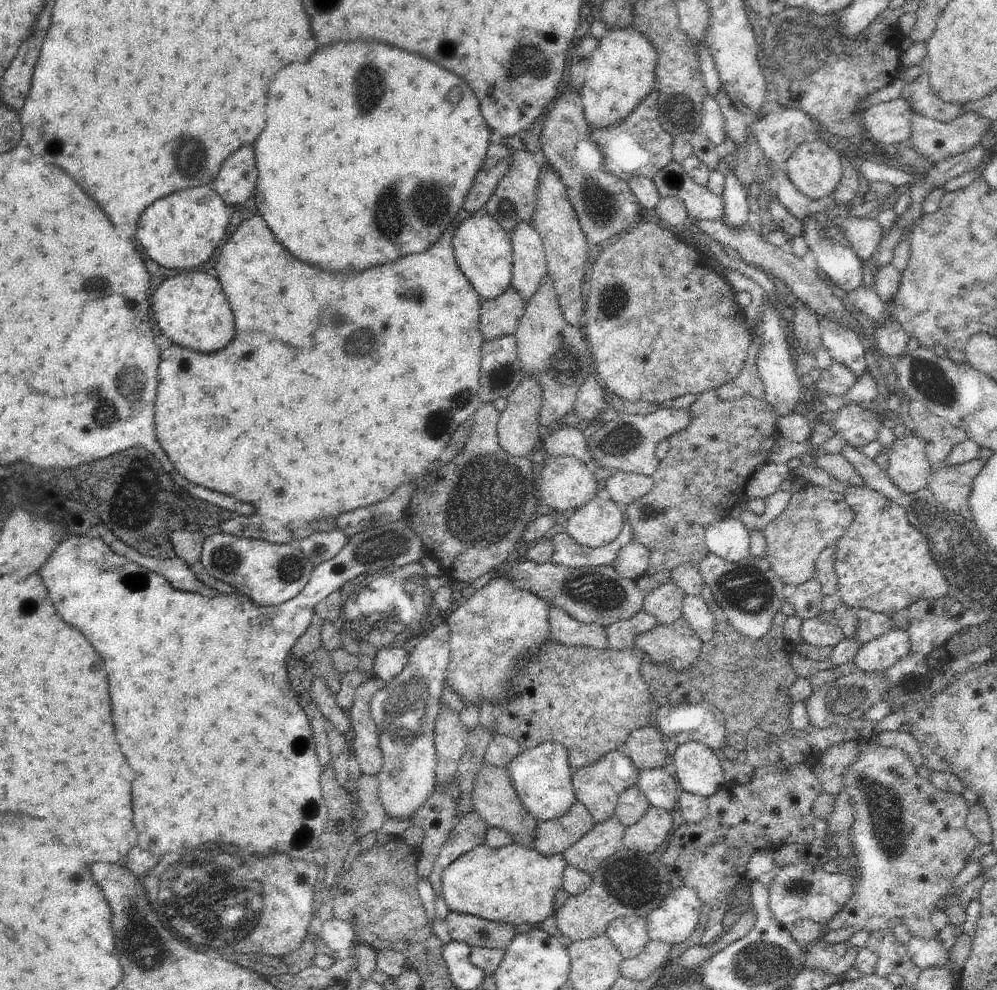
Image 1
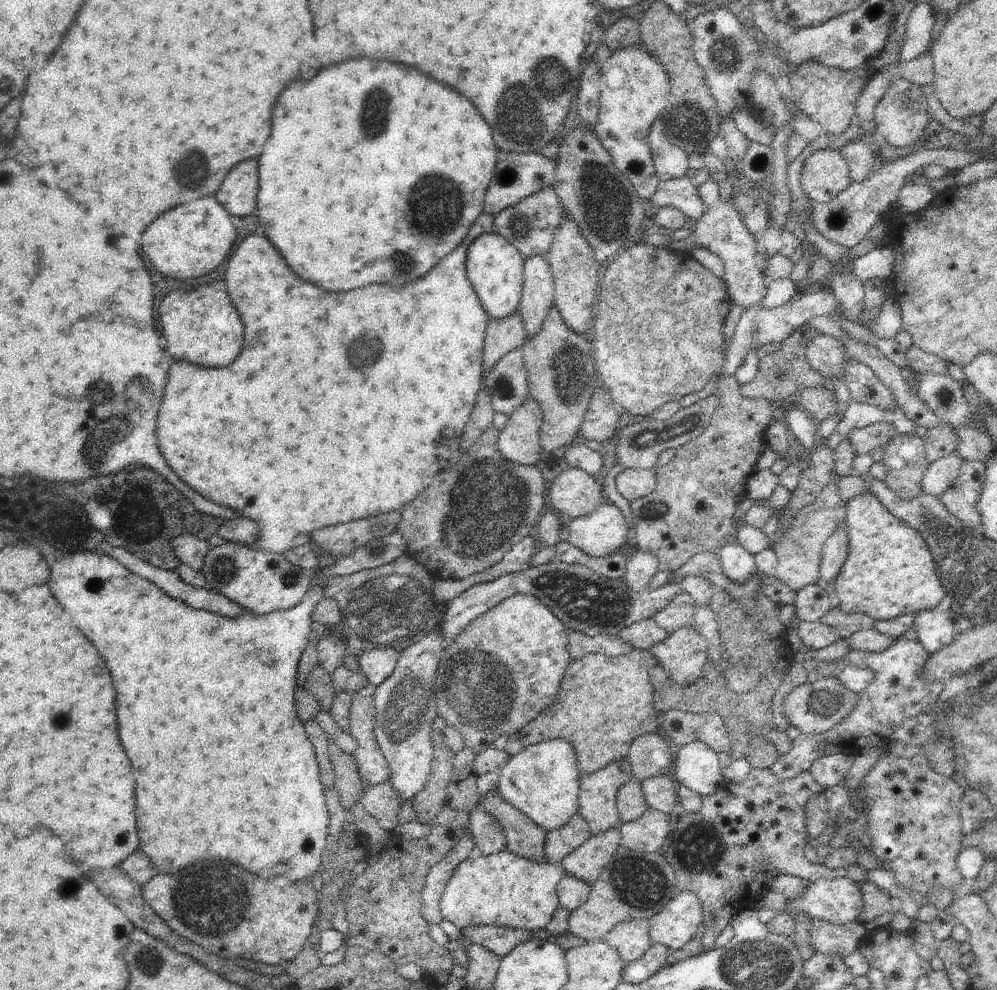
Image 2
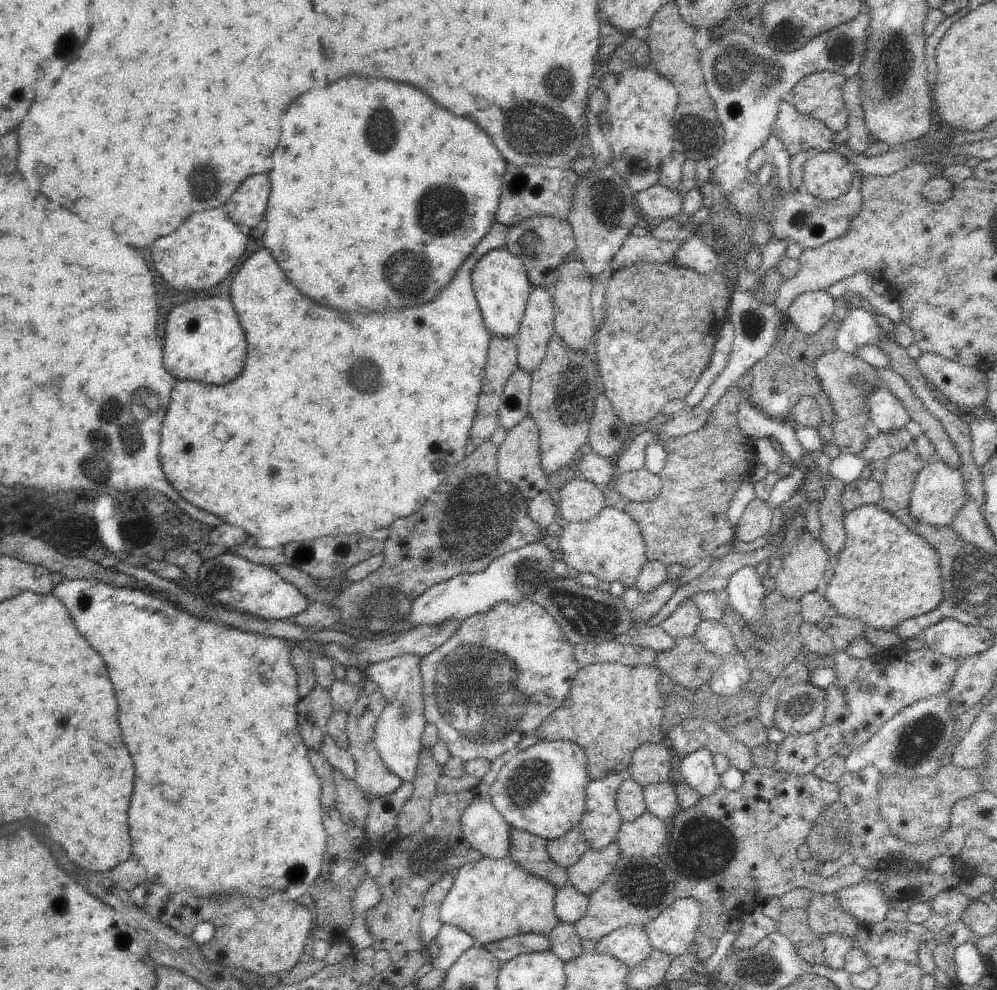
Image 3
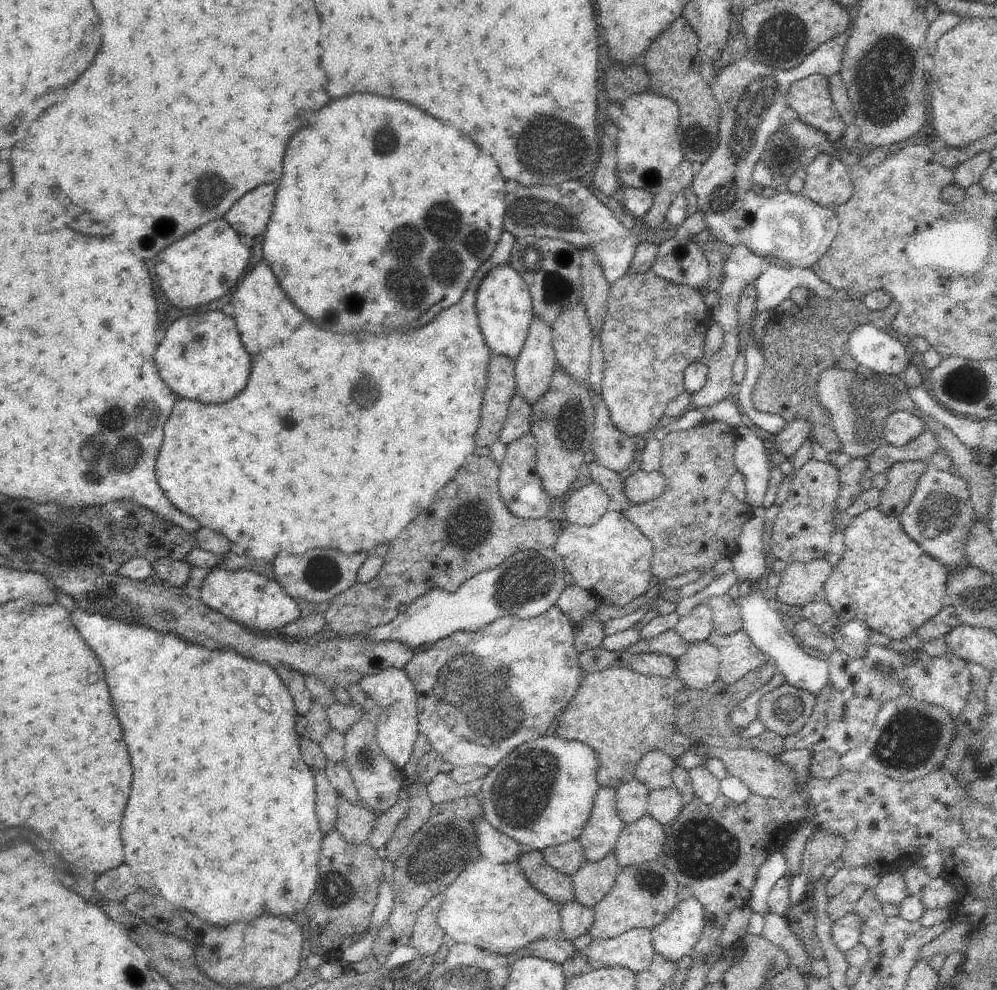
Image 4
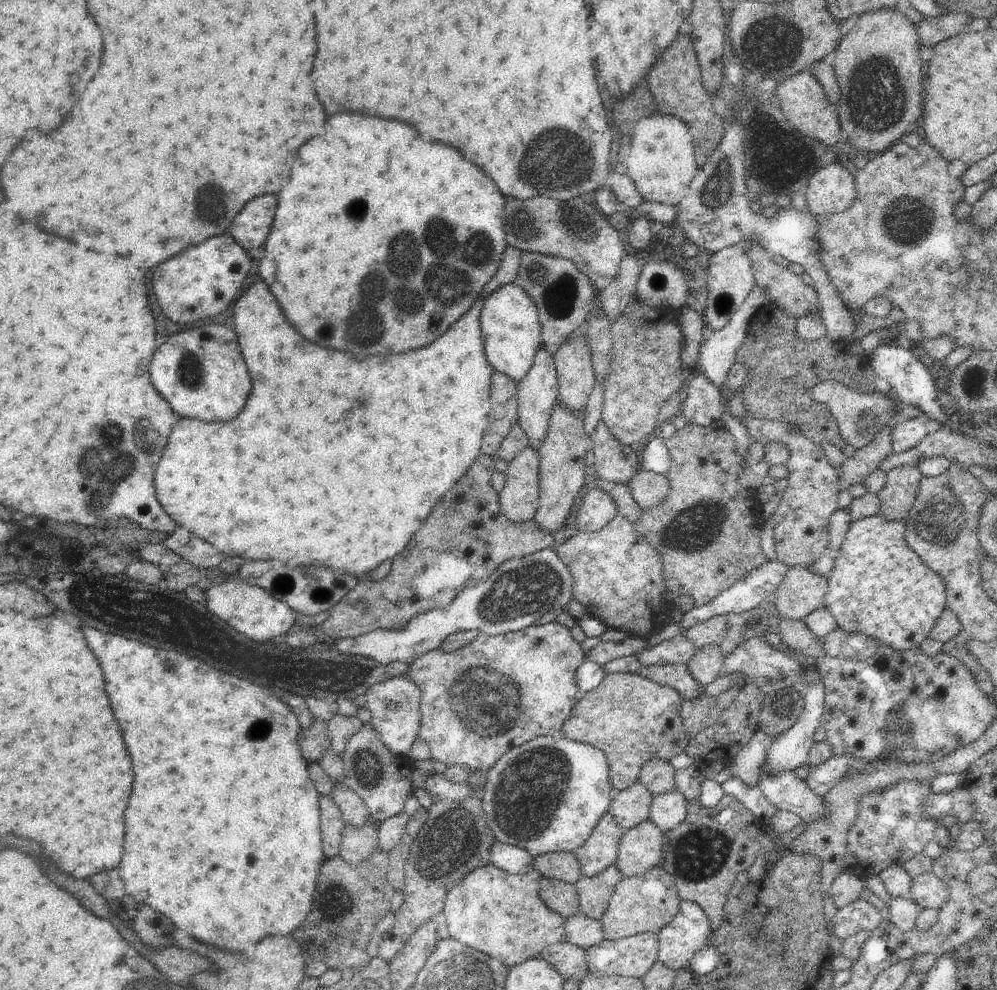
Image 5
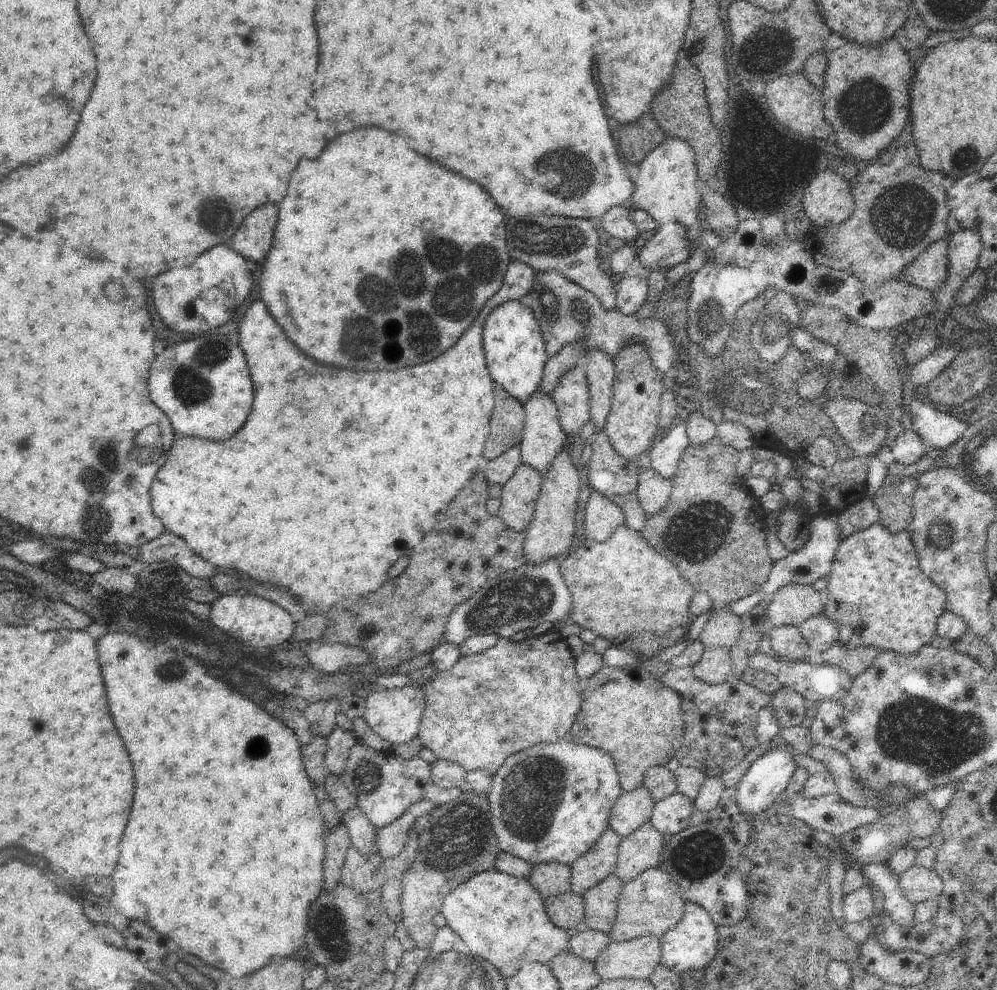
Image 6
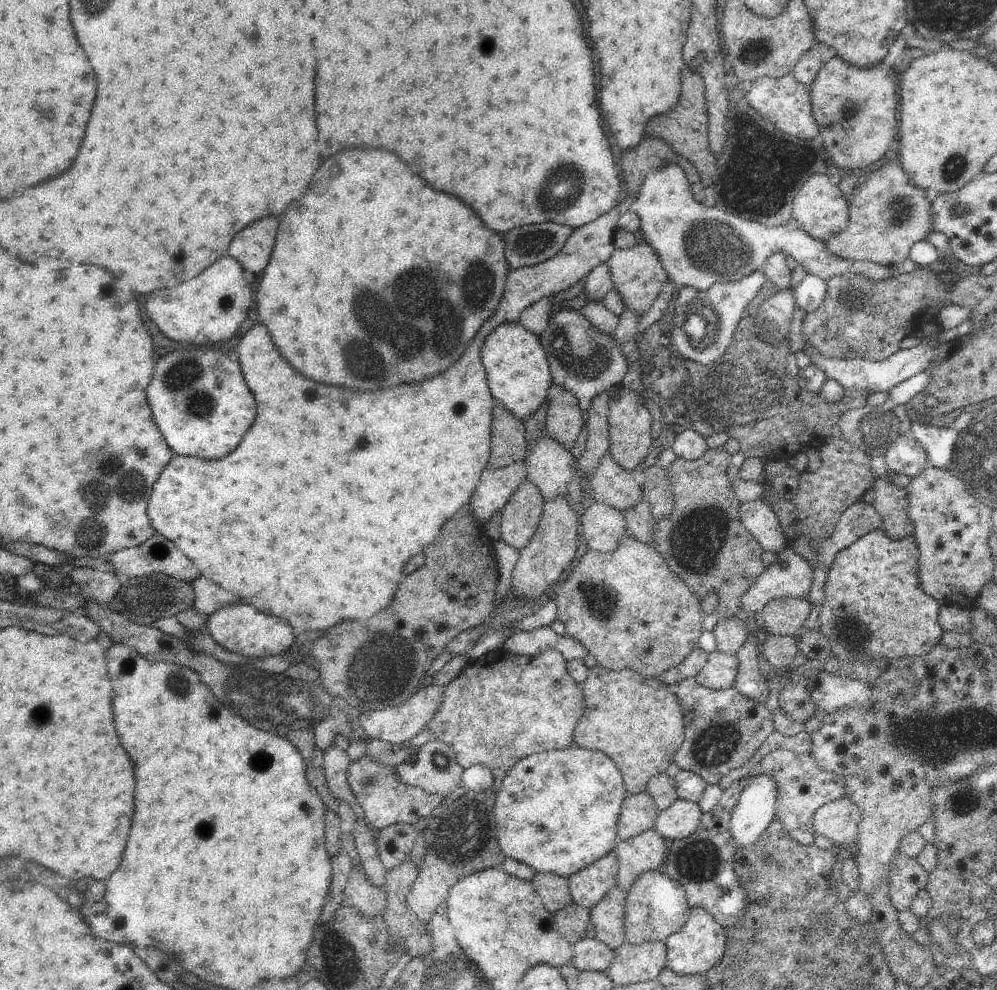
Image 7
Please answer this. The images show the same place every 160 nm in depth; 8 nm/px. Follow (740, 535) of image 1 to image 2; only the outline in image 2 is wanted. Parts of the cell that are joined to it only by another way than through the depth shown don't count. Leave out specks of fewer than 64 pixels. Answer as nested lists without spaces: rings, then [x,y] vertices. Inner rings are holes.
[[[737,538],[723,546],[718,554],[723,575],[735,583],[747,583],[757,572],[754,555],[740,546]]]

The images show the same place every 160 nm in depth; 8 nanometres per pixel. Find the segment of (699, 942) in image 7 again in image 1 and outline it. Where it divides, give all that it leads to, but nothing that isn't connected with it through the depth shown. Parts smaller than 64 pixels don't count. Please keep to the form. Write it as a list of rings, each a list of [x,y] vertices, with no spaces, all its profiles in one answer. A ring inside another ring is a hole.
[[[673,887],[660,906],[646,916],[648,937],[672,946],[685,942],[698,927],[702,906],[693,887]]]

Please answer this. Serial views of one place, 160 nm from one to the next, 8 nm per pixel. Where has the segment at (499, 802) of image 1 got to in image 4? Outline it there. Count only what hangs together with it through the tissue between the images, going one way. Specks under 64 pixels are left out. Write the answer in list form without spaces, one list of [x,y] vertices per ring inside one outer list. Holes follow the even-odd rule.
[[[526,849],[519,858],[518,864],[525,872],[527,879],[542,894],[553,901],[565,905],[575,898],[575,884],[573,875],[567,875],[556,870],[544,859],[542,851]]]

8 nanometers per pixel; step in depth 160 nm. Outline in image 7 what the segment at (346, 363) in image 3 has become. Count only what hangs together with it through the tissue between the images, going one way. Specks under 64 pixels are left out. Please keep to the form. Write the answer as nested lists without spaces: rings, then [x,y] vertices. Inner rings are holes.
[[[616,206],[612,207],[605,215],[598,217],[594,222],[585,224],[575,229],[571,237],[566,240],[560,252],[549,261],[537,264],[533,267],[510,270],[507,274],[505,289],[500,304],[494,314],[482,325],[476,333],[474,340],[467,346],[462,356],[448,367],[440,376],[436,376],[430,382],[414,384],[414,386],[394,386],[392,390],[378,390],[378,392],[352,392],[344,388],[332,388],[324,384],[316,384],[312,380],[300,378],[296,370],[280,356],[276,346],[270,340],[270,334],[260,324],[254,325],[242,338],[240,344],[234,349],[233,355],[238,358],[242,374],[248,388],[256,396],[258,414],[250,428],[250,432],[244,436],[242,444],[236,448],[234,454],[226,456],[224,460],[205,461],[198,457],[174,454],[168,466],[163,470],[160,478],[154,483],[151,497],[147,502],[147,515],[156,535],[167,538],[178,550],[181,550],[200,571],[202,577],[215,582],[224,590],[235,594],[238,603],[253,606],[261,613],[286,619],[288,624],[297,632],[322,632],[330,630],[333,626],[344,621],[363,623],[384,608],[390,606],[396,586],[400,584],[402,570],[408,564],[410,558],[423,553],[423,550],[434,542],[440,534],[442,527],[459,514],[459,510],[469,504],[474,489],[478,486],[482,473],[488,468],[491,455],[491,424],[493,408],[497,401],[492,396],[487,372],[482,364],[481,348],[486,337],[502,323],[516,323],[521,314],[528,307],[536,304],[540,299],[552,298],[554,294],[572,288],[582,278],[586,278],[595,268],[603,265],[614,252],[614,237],[617,228],[617,220],[620,214]]]

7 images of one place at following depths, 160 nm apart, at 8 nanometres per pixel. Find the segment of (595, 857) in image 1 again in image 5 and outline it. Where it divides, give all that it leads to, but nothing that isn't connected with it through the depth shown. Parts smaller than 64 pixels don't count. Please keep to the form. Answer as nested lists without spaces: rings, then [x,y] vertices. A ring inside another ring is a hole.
[[[616,864],[593,877],[580,877],[575,885],[579,898],[579,911],[588,918],[600,921],[608,908],[616,885],[623,879]]]

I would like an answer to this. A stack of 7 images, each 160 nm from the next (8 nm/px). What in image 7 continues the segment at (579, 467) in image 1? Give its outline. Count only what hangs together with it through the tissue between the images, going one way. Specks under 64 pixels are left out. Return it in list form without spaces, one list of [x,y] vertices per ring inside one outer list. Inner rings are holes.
[[[585,503],[578,520],[589,550],[614,552],[625,534],[625,515],[604,503]]]

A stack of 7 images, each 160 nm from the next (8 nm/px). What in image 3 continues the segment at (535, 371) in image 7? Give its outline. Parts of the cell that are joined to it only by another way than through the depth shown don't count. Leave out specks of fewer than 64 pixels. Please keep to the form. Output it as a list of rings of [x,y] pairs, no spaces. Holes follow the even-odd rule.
[[[505,247],[494,248],[476,262],[472,268],[471,282],[489,335],[516,338],[532,288],[522,260]]]

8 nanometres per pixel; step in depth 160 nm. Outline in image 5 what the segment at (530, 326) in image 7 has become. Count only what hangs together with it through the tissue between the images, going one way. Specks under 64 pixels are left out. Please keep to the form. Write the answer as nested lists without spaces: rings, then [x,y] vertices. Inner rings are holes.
[[[524,253],[514,283],[523,288],[534,301],[543,326],[543,348],[552,356],[572,334],[585,326],[595,304],[595,288],[591,280],[578,270],[575,262],[562,257]]]

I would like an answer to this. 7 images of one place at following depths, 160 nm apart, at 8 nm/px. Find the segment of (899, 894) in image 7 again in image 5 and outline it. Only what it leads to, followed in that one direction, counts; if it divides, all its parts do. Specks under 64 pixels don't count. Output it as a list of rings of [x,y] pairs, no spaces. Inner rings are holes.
[[[932,870],[911,879],[908,898],[919,904],[922,909],[940,910],[949,899],[948,885]]]

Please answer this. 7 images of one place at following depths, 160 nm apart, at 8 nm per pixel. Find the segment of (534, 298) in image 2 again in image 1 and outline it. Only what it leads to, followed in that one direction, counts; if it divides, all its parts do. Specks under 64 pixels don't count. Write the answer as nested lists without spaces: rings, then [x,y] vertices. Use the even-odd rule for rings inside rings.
[[[520,222],[514,232],[510,232],[512,244],[512,283],[523,302],[526,303],[540,288],[542,278],[547,274],[544,246],[538,232],[533,228],[533,222]]]

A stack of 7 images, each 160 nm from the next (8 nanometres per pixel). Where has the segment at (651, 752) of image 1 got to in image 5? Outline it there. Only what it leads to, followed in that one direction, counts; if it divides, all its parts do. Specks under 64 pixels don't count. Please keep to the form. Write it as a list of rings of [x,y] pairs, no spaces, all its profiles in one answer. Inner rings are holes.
[[[654,757],[644,763],[639,774],[639,781],[652,796],[669,793],[675,789],[676,771],[670,763]]]

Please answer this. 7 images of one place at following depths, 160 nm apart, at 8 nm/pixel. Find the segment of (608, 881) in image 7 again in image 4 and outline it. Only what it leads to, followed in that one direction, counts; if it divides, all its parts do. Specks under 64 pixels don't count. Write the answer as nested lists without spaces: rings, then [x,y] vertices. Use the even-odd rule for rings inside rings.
[[[602,787],[595,796],[595,805],[579,841],[588,862],[597,863],[614,852],[624,821],[617,813],[616,790]]]

